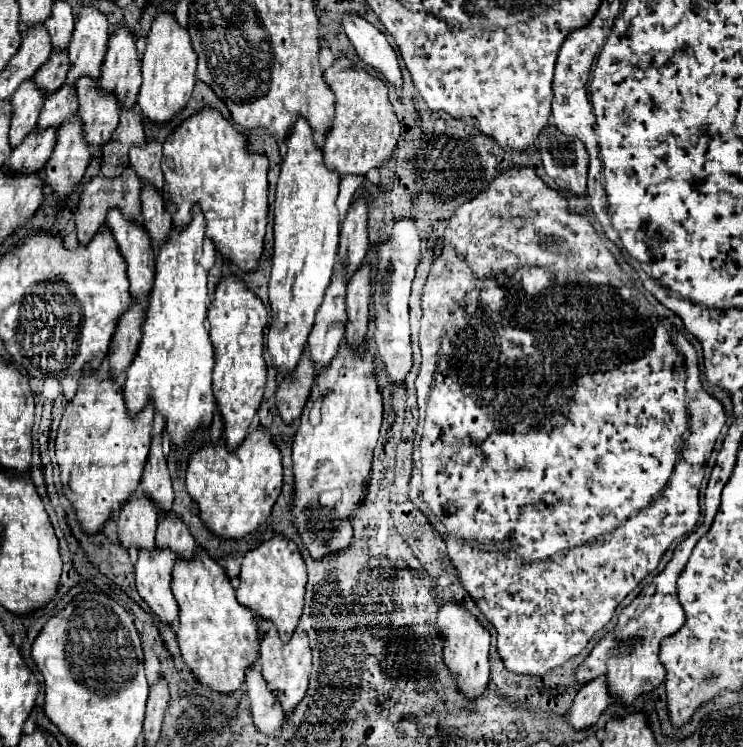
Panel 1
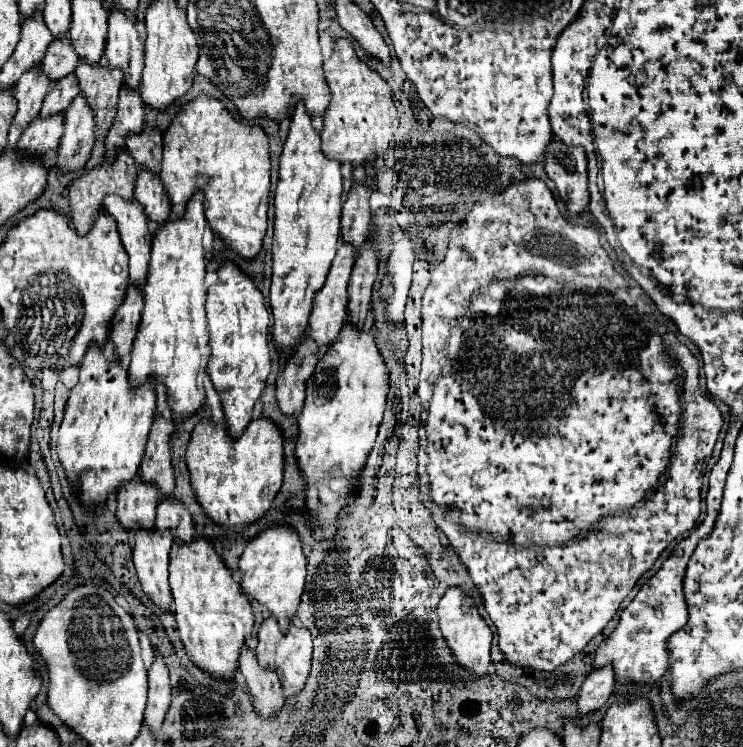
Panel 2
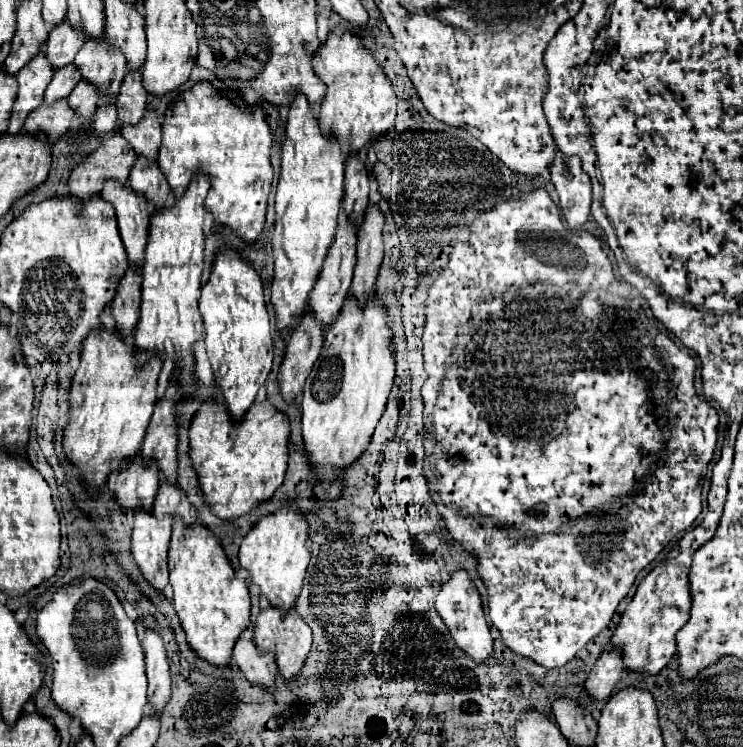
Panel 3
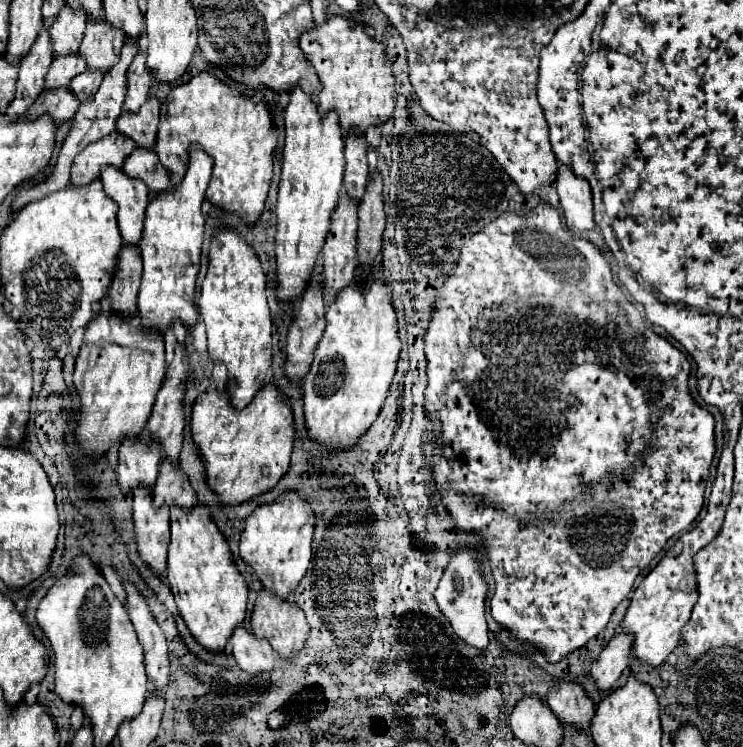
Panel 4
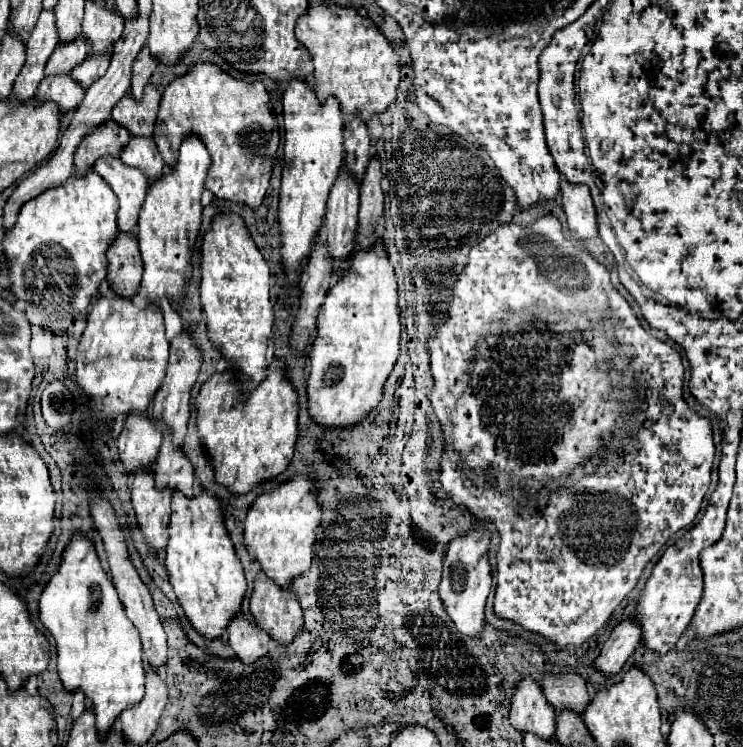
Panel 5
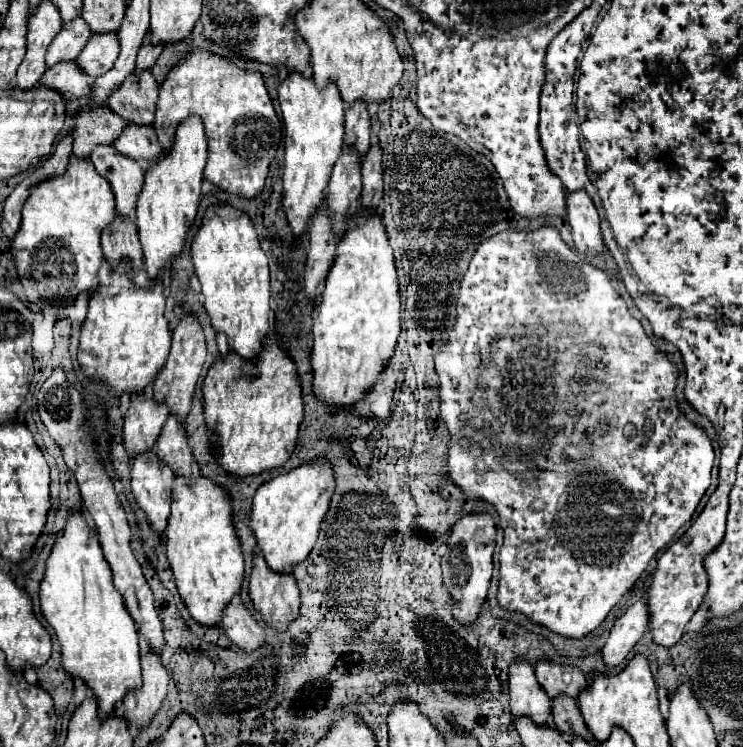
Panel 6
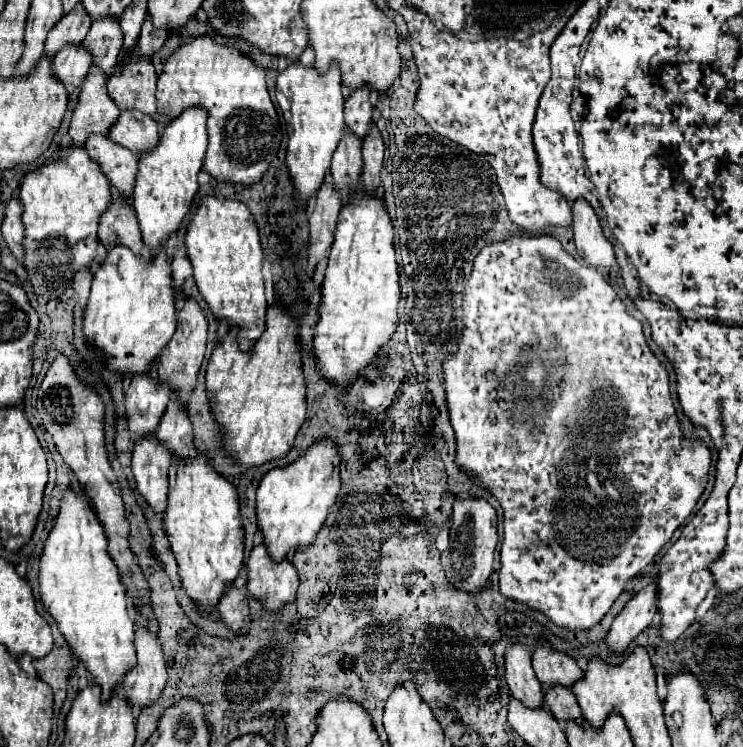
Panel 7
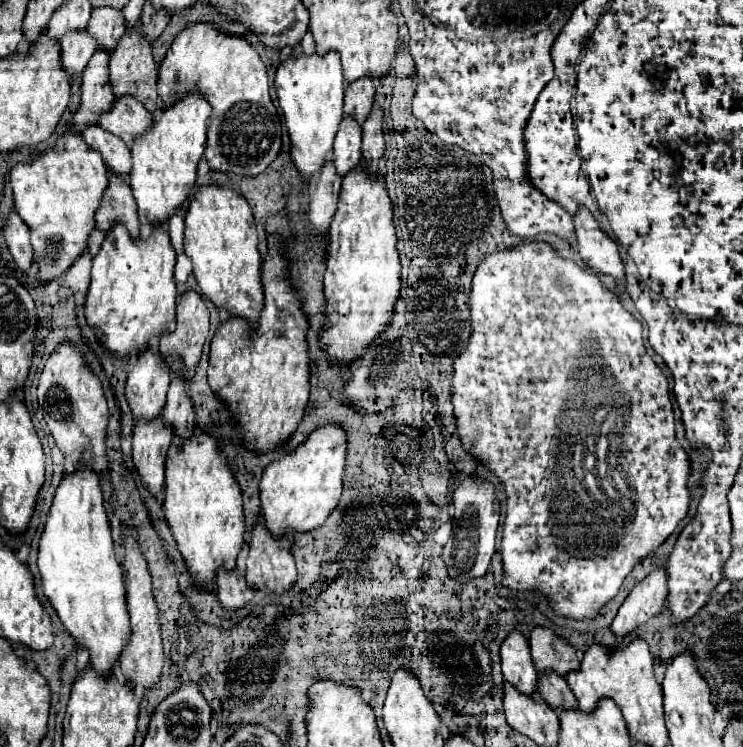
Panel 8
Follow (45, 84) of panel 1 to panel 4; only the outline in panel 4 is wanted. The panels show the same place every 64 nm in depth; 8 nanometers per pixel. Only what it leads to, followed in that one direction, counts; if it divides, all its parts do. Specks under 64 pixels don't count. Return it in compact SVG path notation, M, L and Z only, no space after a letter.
M66 2L66 6L62 6L58 18L54 18L50 26L54 52L56 54L76 52L84 36L84 24L86 14L82 14L82 10L70 10L70 4Z

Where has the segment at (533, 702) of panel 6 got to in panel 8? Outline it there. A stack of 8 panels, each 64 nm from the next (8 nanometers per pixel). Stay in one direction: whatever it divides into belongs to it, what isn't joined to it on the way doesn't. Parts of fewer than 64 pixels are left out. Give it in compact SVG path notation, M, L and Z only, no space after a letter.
M512 630L500 646L500 658L502 658L504 680L514 684L524 694L534 694L538 672L532 664L530 644L524 638L524 634Z

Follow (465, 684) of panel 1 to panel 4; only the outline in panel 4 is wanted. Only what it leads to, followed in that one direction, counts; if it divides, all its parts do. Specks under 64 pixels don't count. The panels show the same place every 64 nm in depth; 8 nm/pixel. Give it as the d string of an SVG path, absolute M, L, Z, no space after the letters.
M476 548L454 550L450 556L450 562L446 566L446 572L436 588L434 598L436 598L442 614L452 624L454 632L470 646L484 650L488 646L488 626L486 626L486 618L484 618L484 602L486 602L486 594L488 594L488 582L480 570L480 562L476 556L478 556Z

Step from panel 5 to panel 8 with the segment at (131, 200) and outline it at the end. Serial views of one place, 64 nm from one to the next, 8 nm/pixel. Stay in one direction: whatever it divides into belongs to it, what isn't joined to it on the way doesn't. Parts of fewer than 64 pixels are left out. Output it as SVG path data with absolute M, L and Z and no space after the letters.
M86 126L82 132L82 138L88 146L98 150L108 166L108 170L114 170L114 174L128 174L132 166L130 150L122 138L116 134L110 134L102 126Z

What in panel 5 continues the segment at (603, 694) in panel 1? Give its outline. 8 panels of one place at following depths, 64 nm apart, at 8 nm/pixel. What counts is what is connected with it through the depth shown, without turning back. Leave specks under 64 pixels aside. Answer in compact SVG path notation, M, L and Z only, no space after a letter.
M634 616L622 620L618 626L614 626L594 666L602 670L606 676L620 672L620 668L626 664L626 660L630 658L634 648L640 644L640 640L642 640L642 632L640 632L638 620Z

